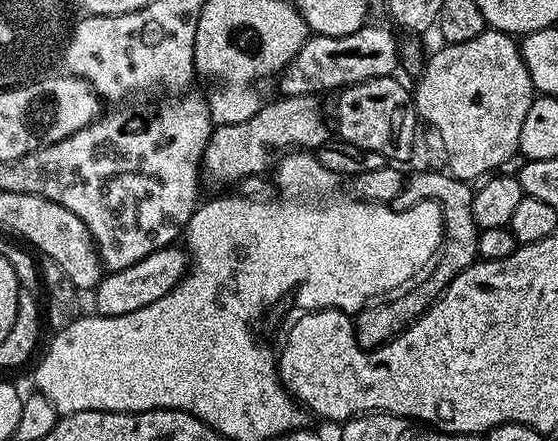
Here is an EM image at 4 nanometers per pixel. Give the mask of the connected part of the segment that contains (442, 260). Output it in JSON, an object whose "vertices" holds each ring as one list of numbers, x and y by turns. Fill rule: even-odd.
{"vertices":[[429,170,426,174,419,175,418,178,411,179,410,177,408,179,407,196,408,194,410,203,421,204,428,200,430,203,440,206,445,225,445,236,441,243,439,257,432,263,431,269,428,271,429,279,422,286,410,285,400,296,378,301,376,304,367,305,356,311,355,317,352,319,353,335,365,350,373,350,377,346,383,345,384,342,391,341,398,334,402,334,415,319,421,317,433,305,435,299,449,287,451,280,455,280,455,276,459,276,459,272,463,272,478,261,478,229,471,212,473,190,470,183,463,182,460,178,454,178,448,172,436,174,435,171]]}

